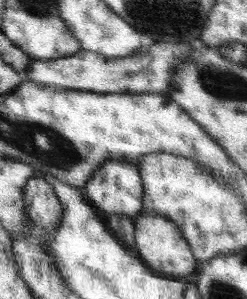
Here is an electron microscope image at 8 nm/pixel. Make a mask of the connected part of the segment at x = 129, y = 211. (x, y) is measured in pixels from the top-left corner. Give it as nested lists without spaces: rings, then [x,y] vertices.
[[[105,160],[84,186],[83,191],[88,202],[92,203],[94,209],[98,209],[104,217],[120,214],[132,220],[138,218],[142,211],[142,196],[144,196],[144,185],[142,185],[138,168],[138,164]]]

